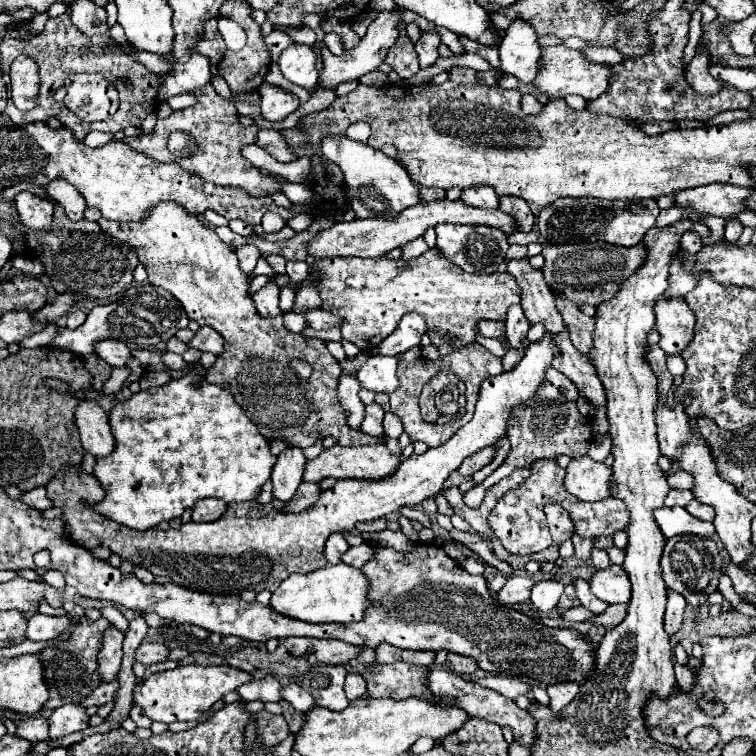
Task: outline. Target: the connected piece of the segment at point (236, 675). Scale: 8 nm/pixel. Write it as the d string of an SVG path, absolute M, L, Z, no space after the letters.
M176 666L174 670L156 672L146 680L136 682L134 704L140 706L150 720L164 724L178 720L198 720L198 716L206 712L214 702L218 702L226 692L236 690L248 680L252 680L250 674L232 666Z

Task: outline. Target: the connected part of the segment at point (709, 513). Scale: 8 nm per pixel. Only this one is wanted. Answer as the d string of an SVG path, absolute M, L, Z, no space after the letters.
M692 500L692 502L690 502L688 512L690 512L692 516L700 518L700 520L712 520L712 518L714 518L714 510L712 510L712 506L708 506L708 504L700 504L698 500Z

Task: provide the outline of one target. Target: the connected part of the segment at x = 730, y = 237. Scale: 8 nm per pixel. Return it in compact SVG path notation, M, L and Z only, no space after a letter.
M728 220L726 228L724 228L724 236L728 242L736 242L738 236L742 234L742 230L744 230L744 226L738 220Z

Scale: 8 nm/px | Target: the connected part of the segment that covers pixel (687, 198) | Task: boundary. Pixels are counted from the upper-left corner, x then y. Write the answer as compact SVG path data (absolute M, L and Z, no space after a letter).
M708 184L700 188L682 190L676 196L676 204L694 206L702 214L712 214L720 218L730 218L746 210L746 198L752 194L752 188L740 188L732 184Z

